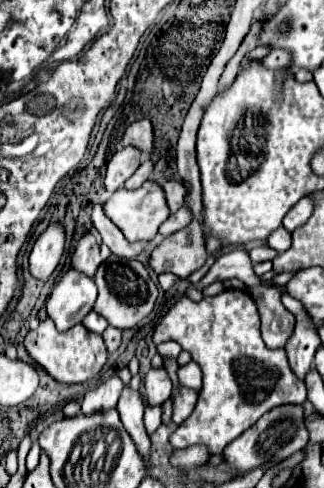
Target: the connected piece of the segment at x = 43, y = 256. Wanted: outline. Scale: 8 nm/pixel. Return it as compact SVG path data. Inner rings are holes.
M62 223L50 225L36 239L30 253L30 273L36 279L48 281L48 277L54 273L56 265L60 263L60 257L64 255L64 243L66 243L66 233Z

